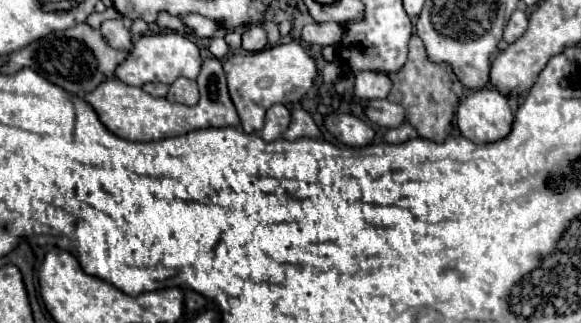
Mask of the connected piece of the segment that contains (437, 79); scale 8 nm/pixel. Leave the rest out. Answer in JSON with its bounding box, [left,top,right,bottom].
[387,35,463,143]

